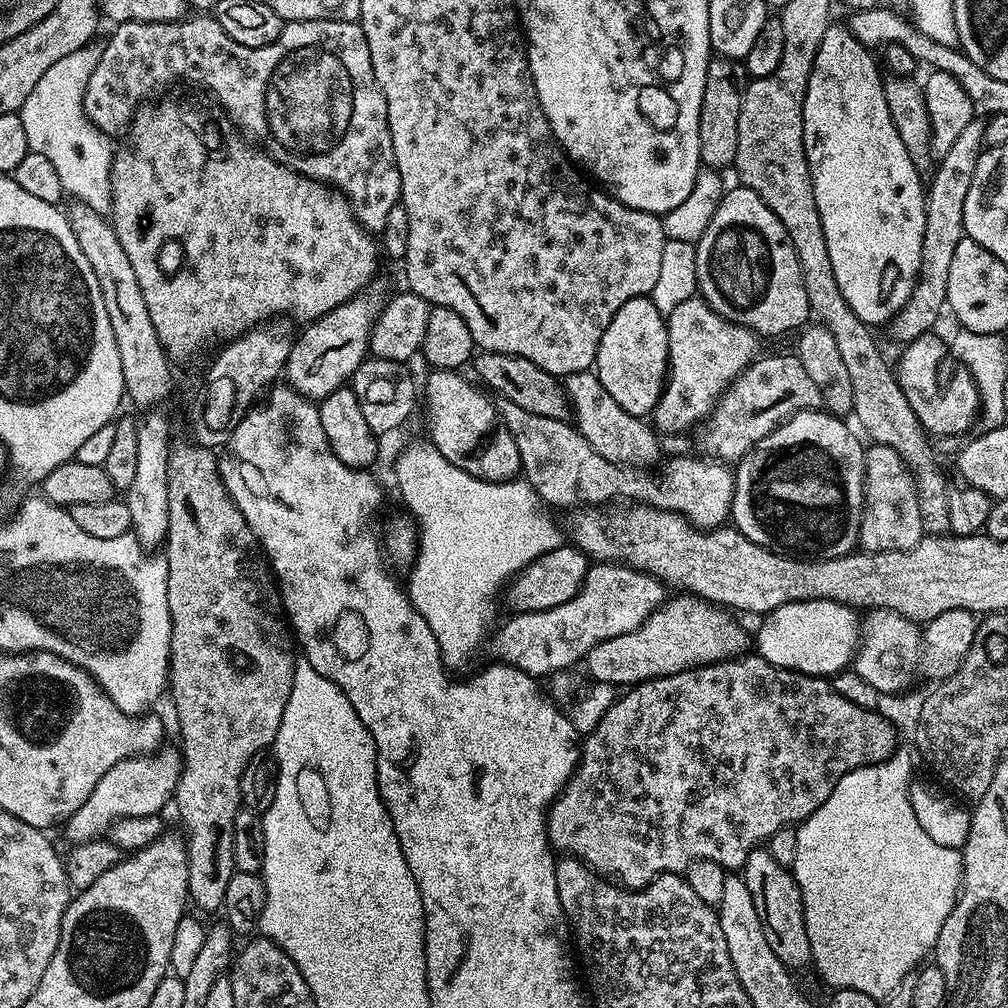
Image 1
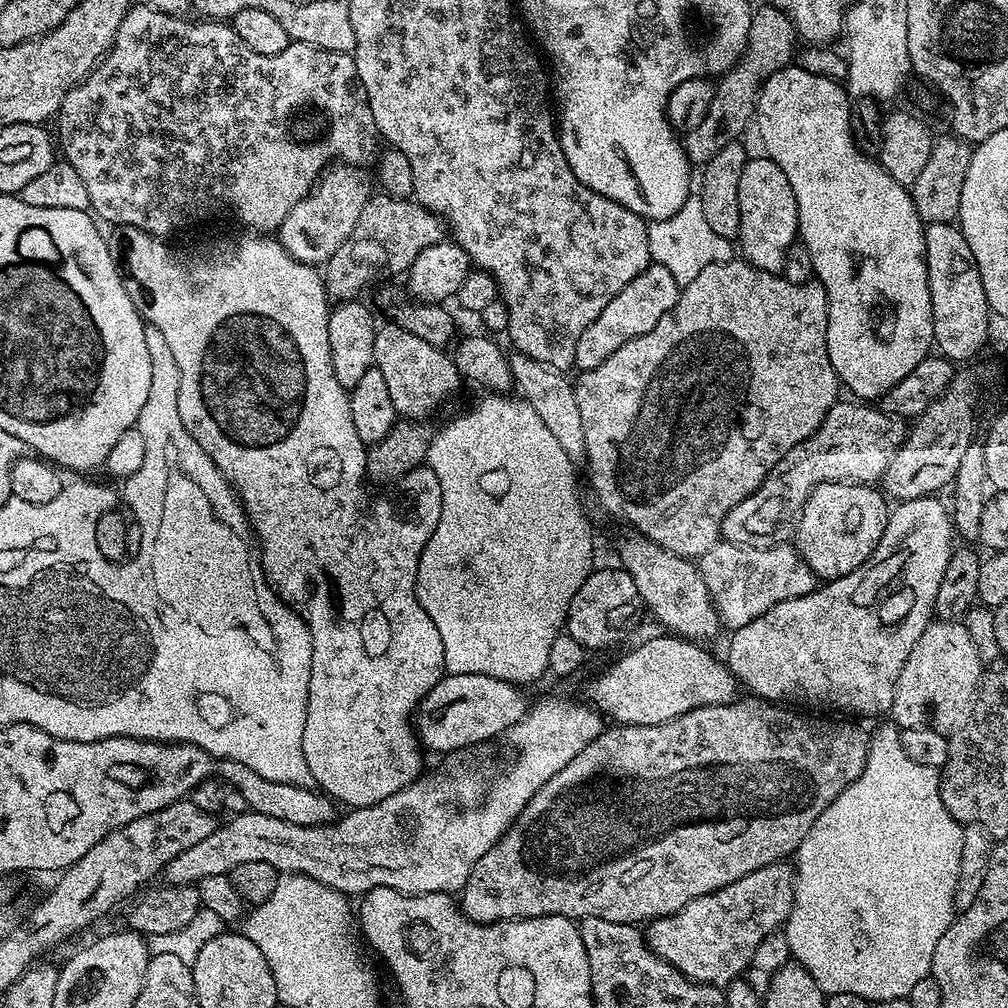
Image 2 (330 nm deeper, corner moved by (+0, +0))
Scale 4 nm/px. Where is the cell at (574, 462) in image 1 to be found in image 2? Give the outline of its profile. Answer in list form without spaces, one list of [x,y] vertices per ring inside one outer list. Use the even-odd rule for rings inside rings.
[[[837,402],[826,414],[826,418],[818,426],[818,430],[808,440],[803,440],[798,446],[794,446],[785,456],[768,471],[764,481],[738,506],[734,506],[726,514],[726,518],[720,522],[721,537],[729,544],[737,544],[743,548],[772,548],[776,544],[783,544],[793,535],[794,525],[797,523],[800,511],[804,509],[804,503],[809,494],[820,484],[838,482],[846,484],[871,485],[879,481],[884,475],[886,466],[898,454],[898,450],[904,445],[906,424],[903,419],[889,416],[887,412],[876,406],[869,406],[864,402],[851,402],[844,404]]]

